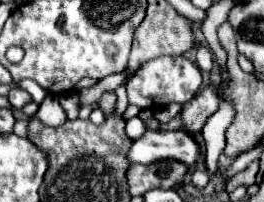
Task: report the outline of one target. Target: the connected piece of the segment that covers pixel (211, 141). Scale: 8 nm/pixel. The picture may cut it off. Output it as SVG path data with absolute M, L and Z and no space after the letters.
M221 103L219 111L209 117L207 125L203 127L203 141L205 141L205 153L207 153L207 167L209 175L215 175L217 159L225 147L225 129L233 119L233 107L231 103Z

